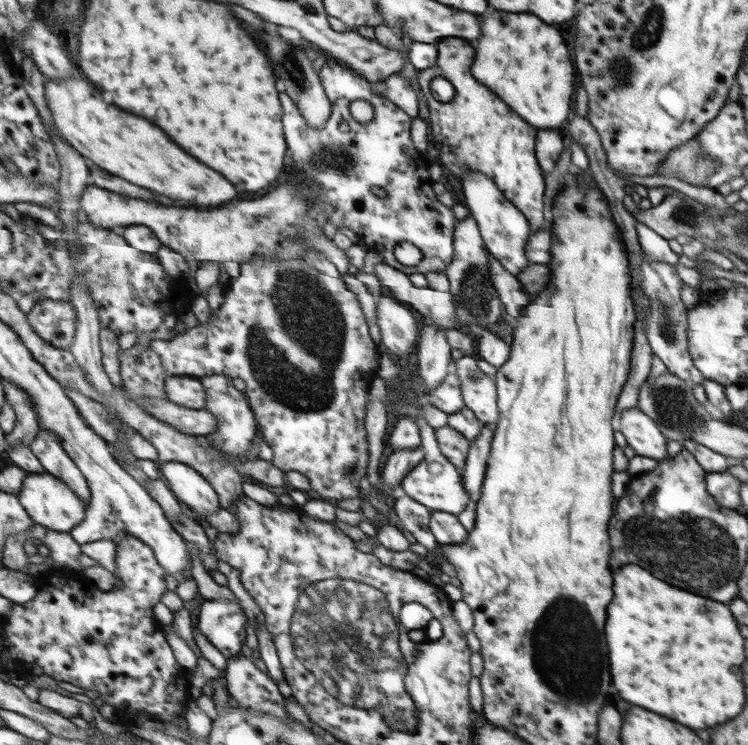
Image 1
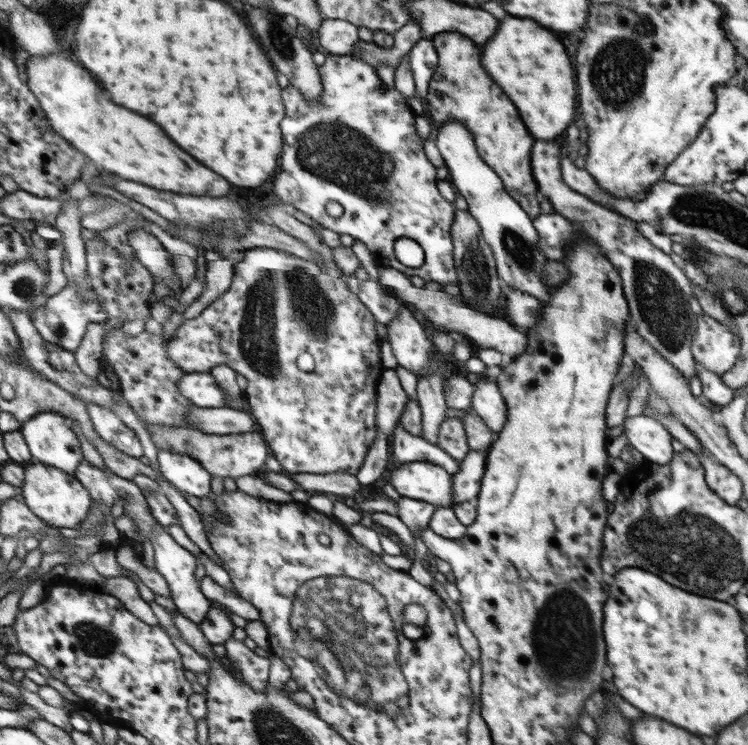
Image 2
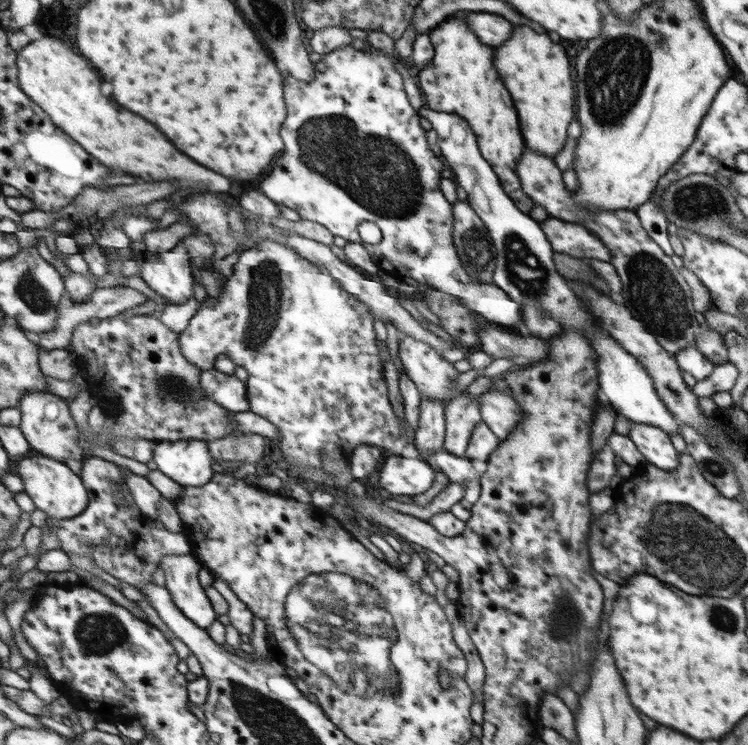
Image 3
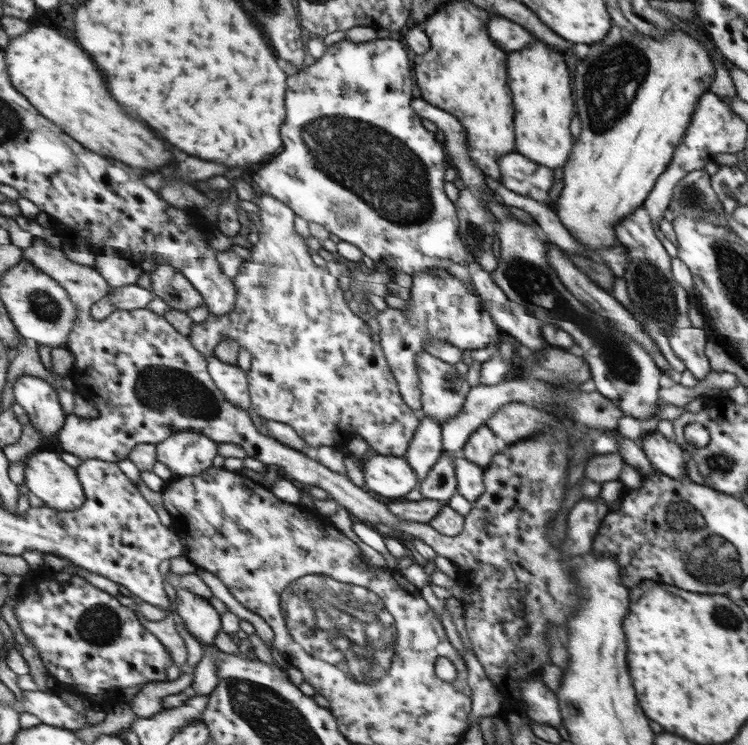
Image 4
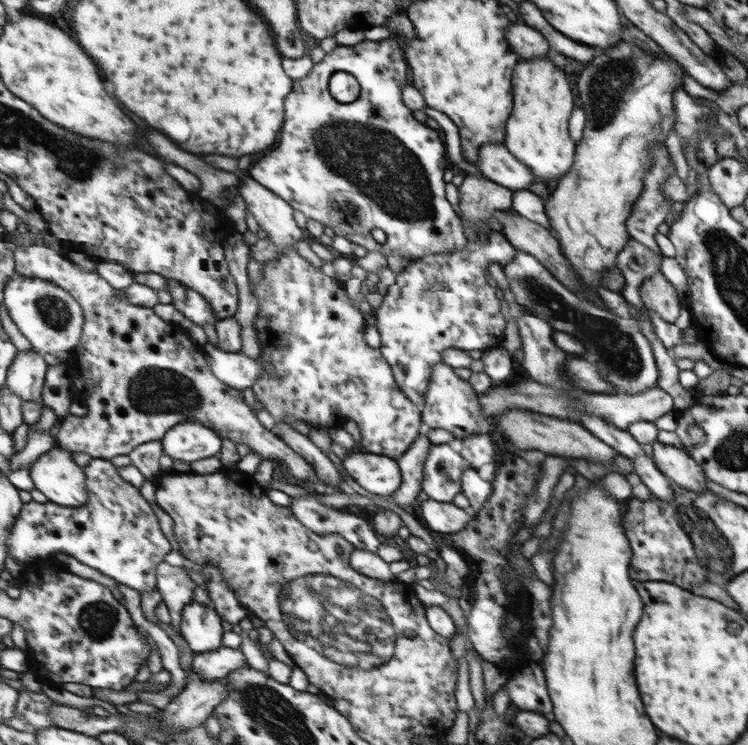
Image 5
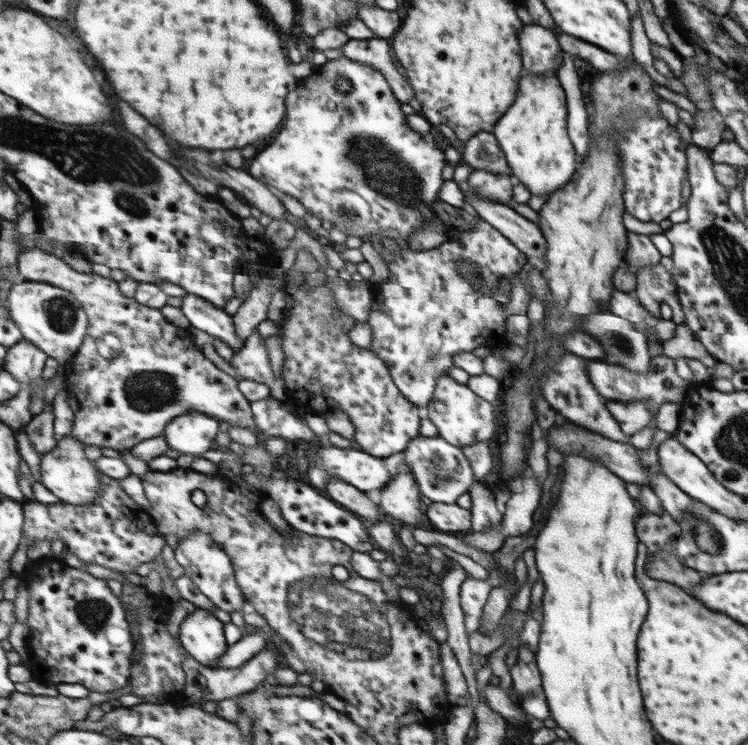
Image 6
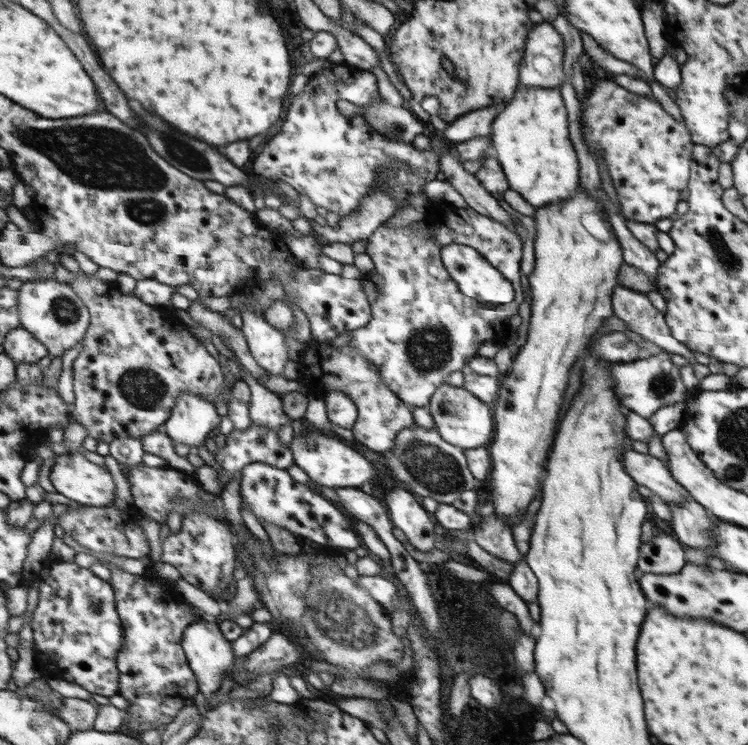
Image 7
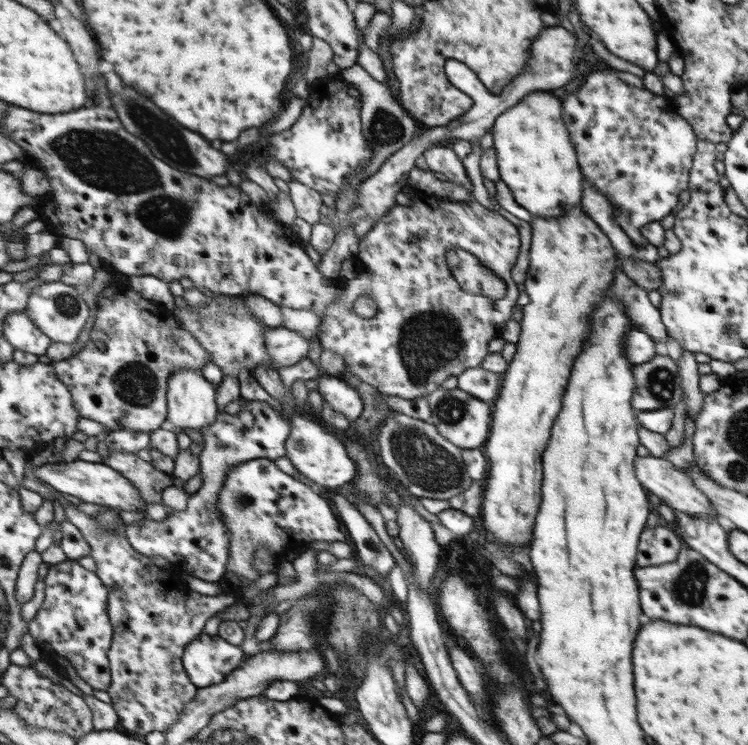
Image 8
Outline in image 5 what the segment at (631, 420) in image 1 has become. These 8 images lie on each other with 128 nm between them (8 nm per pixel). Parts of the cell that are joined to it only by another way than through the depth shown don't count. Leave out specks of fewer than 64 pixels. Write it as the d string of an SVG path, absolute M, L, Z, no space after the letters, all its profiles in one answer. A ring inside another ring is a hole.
M657 440L650 445L652 451L649 454L654 465L670 482L696 493L708 490L705 486L707 478L702 473L702 467L685 451Z

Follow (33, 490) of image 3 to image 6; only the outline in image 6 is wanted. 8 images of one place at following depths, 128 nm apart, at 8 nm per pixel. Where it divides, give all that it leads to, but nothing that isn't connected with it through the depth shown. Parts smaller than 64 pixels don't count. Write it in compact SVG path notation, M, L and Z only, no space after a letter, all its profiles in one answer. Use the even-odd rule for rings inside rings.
M65 435L59 438L57 448L41 456L41 481L61 502L72 505L95 503L100 497L100 474L95 462L85 456L85 444L78 438Z

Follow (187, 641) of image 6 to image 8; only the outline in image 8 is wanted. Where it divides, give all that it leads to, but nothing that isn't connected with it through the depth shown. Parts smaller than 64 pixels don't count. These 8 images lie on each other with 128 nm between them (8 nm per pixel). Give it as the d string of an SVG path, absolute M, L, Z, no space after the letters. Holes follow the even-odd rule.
M201 634L183 652L183 668L197 688L221 684L241 664L243 652L221 636Z

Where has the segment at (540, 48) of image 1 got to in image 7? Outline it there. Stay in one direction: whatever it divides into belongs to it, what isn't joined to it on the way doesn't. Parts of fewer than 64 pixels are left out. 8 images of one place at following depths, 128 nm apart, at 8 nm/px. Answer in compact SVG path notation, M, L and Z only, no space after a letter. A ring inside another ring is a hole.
M519 87L519 94L497 114L491 124L490 140L493 147L493 157L499 164L508 188L518 192L525 202L535 209L556 203L570 196L578 189L577 160L567 138L567 110L562 102L561 92L557 87Z

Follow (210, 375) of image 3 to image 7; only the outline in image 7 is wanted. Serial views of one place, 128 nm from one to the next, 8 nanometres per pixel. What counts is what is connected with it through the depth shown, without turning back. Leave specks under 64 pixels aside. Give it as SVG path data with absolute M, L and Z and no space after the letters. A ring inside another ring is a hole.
M248 310L240 316L240 331L257 366L263 368L269 376L281 375L283 365L289 360L283 344L285 336L279 333L279 329L269 326L259 314Z

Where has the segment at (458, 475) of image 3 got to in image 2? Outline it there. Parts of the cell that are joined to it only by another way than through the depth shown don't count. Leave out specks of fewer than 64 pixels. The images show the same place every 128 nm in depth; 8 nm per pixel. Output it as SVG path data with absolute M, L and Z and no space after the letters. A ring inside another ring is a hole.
M398 422L392 430L393 440L389 444L393 462L397 466L406 462L430 462L444 468L453 476L459 463L445 454L436 444L429 444L420 436L411 436Z

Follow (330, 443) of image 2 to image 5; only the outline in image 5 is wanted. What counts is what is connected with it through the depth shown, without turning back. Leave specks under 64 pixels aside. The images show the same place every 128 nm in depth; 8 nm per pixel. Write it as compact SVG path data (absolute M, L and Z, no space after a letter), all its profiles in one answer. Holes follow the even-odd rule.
M244 174L239 176L240 184L237 186L238 194L243 199L245 206L253 215L257 226L265 233L266 239L275 247L279 247L280 255L273 260L265 262L262 270L262 279L259 280L255 289L251 289L250 293L257 297L260 302L257 307L256 315L252 321L252 327L255 330L255 336L258 340L260 355L264 355L267 359L266 365L261 368L262 373L259 378L255 380L254 385L250 388L254 394L254 400L259 400L263 404L263 410L266 410L275 422L282 421L285 414L293 416L295 420L301 420L303 424L312 426L313 428L334 428L334 426L343 426L347 420L353 420L359 429L361 436L361 446L365 448L366 453L376 455L387 455L391 458L399 458L403 456L406 450L417 439L419 435L419 422L421 422L421 412L417 409L415 403L411 402L406 397L394 379L393 372L390 370L390 363L383 358L382 350L371 348L371 342L367 342L367 318L363 317L363 310L359 310L359 305L355 306L355 302L351 302L351 294L347 294L347 286L344 285L346 278L331 277L331 274L324 273L319 266L311 266L311 262L307 262L307 254L303 254L303 250L299 250L299 240L303 240L303 232L297 228L295 221L293 221L293 207L290 203L285 202L274 191L267 190L262 183L255 182Z

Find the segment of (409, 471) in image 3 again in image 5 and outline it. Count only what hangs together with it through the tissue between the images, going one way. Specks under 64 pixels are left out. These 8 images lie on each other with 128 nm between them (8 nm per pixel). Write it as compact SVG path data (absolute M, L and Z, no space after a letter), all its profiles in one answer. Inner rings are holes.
M346 453L341 461L345 472L371 494L390 496L402 484L400 468L387 455Z

